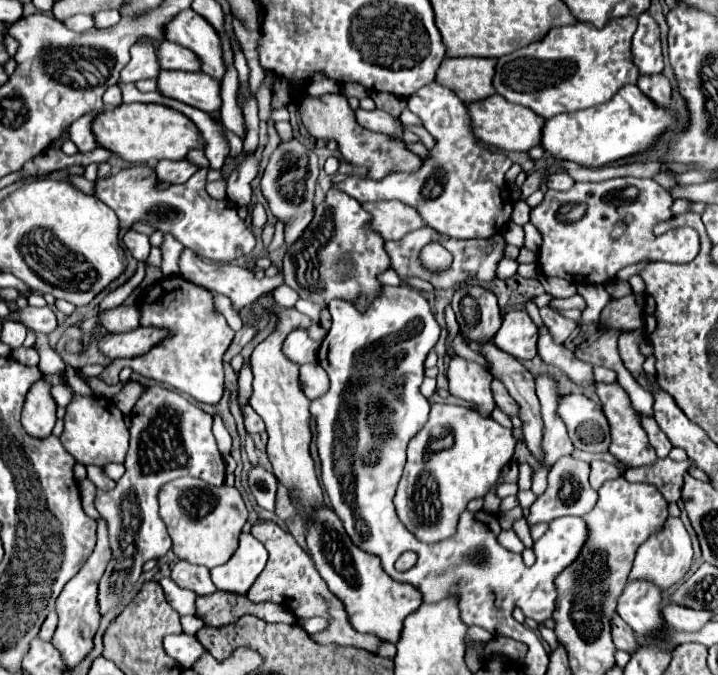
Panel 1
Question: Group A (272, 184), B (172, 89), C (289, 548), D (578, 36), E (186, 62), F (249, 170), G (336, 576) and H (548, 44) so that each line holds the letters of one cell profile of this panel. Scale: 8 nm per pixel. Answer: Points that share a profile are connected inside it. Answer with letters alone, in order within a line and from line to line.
A
B
C
D H
E
F
G

